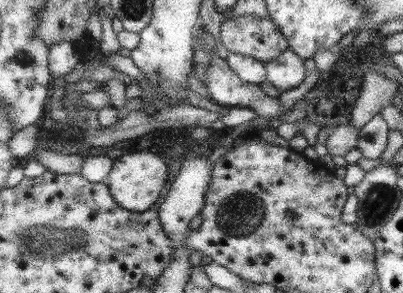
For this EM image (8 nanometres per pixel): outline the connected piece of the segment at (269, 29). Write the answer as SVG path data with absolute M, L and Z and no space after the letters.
M270 17L225 20L221 24L221 43L229 53L251 56L263 63L277 59L289 49L289 42Z

